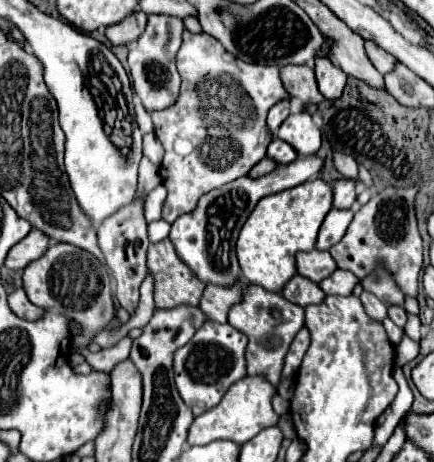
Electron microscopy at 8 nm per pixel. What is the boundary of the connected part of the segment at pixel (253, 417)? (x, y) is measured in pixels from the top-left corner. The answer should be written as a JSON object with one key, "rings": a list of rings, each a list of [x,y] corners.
{"rings":[[[263,376],[241,378],[227,390],[223,400],[215,408],[211,408],[205,414],[195,418],[195,422],[189,428],[189,436],[187,436],[189,446],[195,446],[195,444],[205,446],[213,440],[233,440],[237,444],[243,444],[243,442],[251,440],[255,434],[259,434],[263,428],[275,426],[279,420],[279,416],[275,414],[275,410],[271,406],[271,398],[275,394],[277,394],[275,386]]]}

